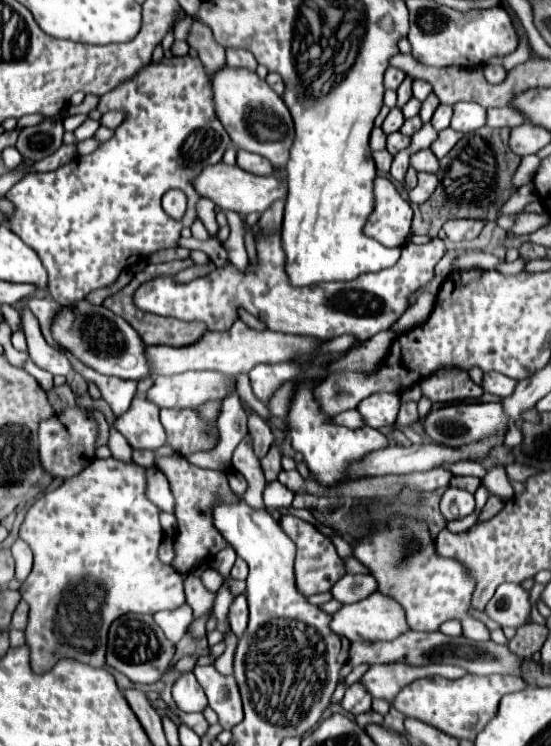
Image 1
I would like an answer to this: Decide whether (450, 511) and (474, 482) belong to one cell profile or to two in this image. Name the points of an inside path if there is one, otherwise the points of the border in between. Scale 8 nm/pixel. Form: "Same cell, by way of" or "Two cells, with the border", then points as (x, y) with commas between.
Two cells, with the border (450, 486), (459, 487), (460, 489), (466, 489), (466, 491), (469, 491), (470, 493), (474, 494)

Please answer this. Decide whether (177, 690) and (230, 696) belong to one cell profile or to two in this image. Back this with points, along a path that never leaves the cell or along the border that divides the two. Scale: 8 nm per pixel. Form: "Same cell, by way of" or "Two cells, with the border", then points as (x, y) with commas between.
Two cells, with the border (193, 672), (196, 676), (196, 679), (198, 680), (198, 683), (202, 686), (202, 689), (206, 694), (209, 706)

